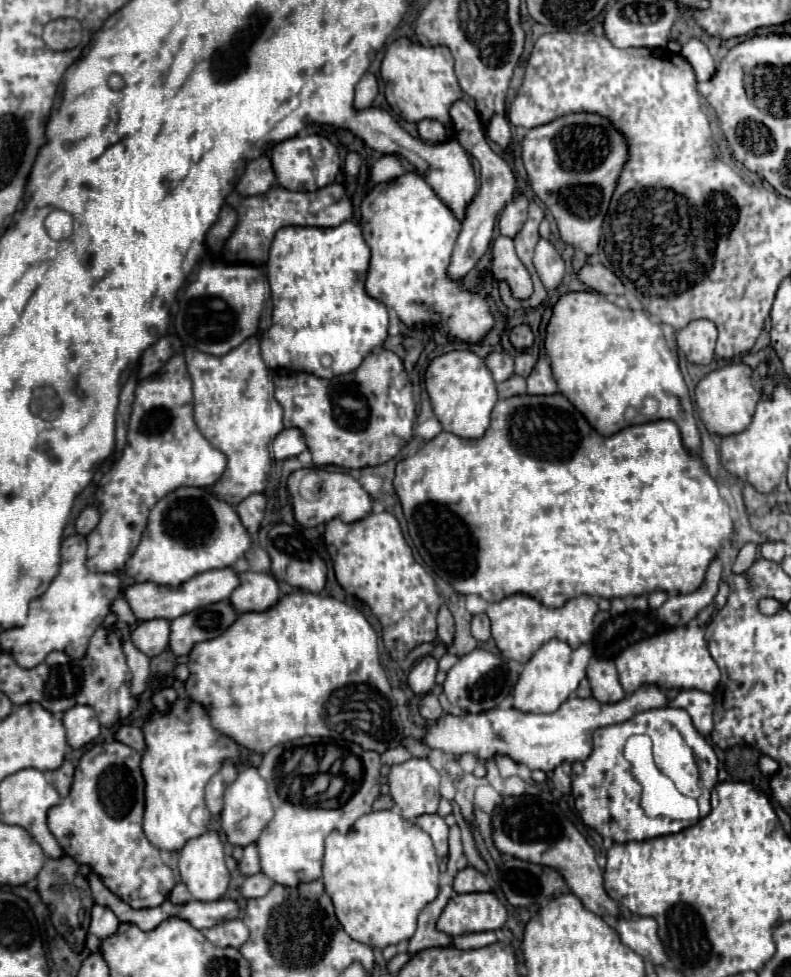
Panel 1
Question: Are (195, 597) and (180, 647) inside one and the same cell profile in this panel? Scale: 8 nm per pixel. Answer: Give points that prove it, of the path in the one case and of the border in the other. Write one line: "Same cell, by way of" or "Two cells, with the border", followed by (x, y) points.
Two cells, with the border (171, 622), (196, 609), (229, 600)

